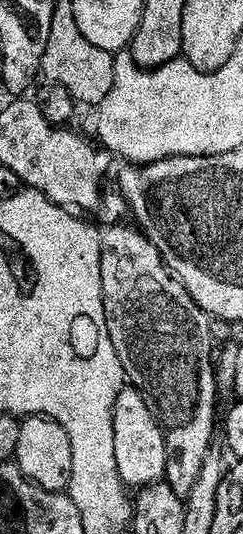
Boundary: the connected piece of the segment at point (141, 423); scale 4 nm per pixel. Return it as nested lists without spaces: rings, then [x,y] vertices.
[[[126,388],[119,392],[113,409],[115,424],[115,464],[119,464],[119,476],[126,487],[140,488],[164,479],[167,468],[167,444],[161,423],[151,412],[147,400],[139,391]]]

